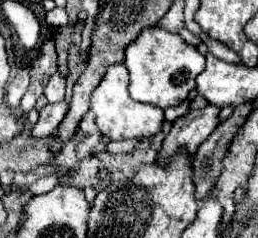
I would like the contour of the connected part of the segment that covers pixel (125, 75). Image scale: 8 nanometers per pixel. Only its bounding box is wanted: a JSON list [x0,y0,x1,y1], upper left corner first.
[91,64,163,140]

